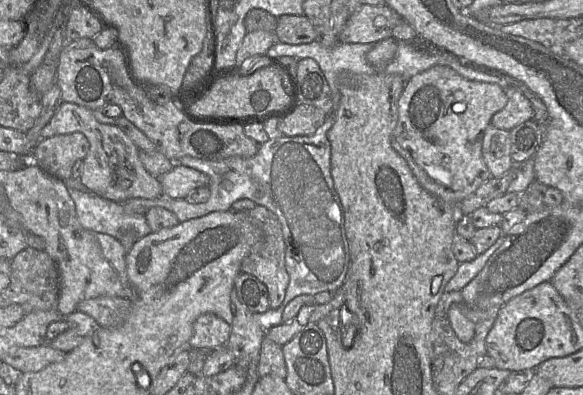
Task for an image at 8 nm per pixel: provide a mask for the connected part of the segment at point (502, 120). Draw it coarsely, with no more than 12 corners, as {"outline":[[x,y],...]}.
{"outline":[[517,88],[505,92],[507,104],[491,124],[510,131],[533,119],[528,99]]}

